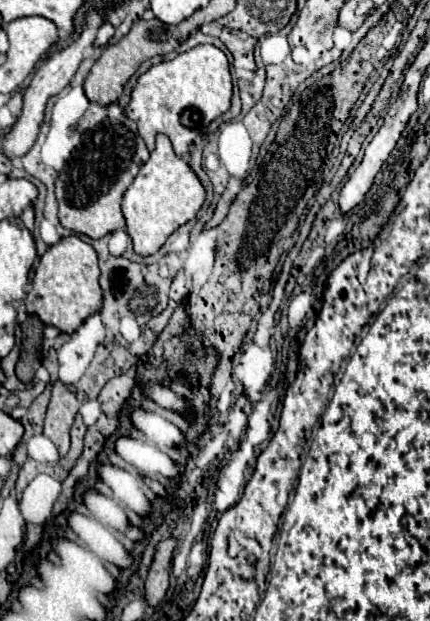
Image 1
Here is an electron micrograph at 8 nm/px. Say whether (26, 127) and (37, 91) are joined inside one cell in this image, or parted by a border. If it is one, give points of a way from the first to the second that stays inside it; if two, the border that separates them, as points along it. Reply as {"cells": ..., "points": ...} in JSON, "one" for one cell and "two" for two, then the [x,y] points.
{"cells":"one","points":[[35,109]]}

